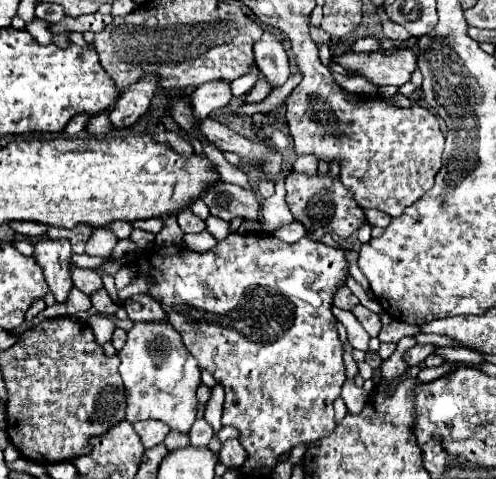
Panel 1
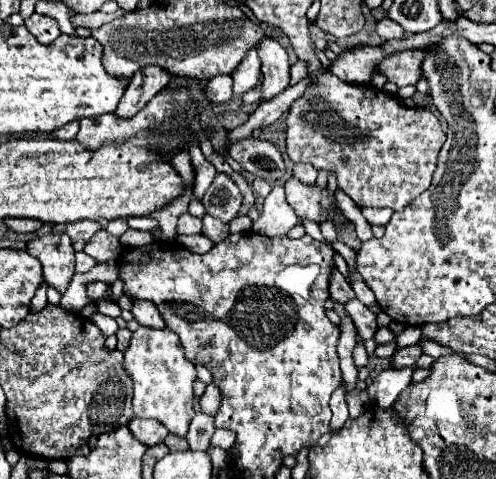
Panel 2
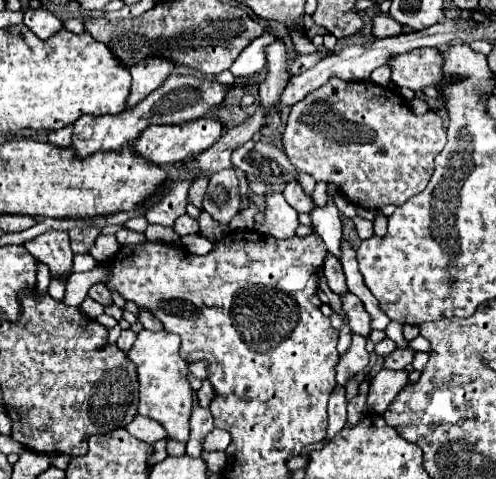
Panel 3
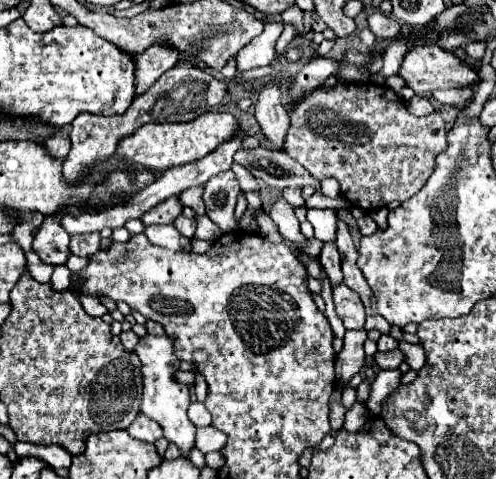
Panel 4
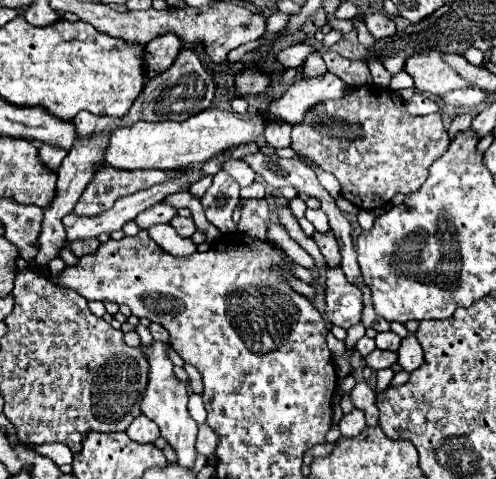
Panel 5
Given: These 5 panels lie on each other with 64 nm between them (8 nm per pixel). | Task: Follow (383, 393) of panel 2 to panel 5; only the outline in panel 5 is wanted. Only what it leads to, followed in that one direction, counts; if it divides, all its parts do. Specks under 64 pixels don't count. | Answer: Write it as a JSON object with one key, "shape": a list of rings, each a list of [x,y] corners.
{"shape":[[[390,368],[378,370],[378,374],[376,374],[376,396],[378,396],[378,392],[386,390],[392,384],[392,378],[394,378],[394,370],[390,370]]]}

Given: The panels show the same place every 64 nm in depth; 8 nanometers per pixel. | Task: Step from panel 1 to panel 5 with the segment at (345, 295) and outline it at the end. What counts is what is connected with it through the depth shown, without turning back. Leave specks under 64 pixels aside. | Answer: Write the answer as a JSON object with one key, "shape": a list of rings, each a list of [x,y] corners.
{"shape":[[[316,232],[312,238],[314,238],[314,242],[318,244],[322,256],[326,258],[328,268],[340,266],[340,248],[338,248],[338,242],[336,242],[334,234],[332,234],[332,232],[328,232],[328,234],[318,234],[318,232]]]}

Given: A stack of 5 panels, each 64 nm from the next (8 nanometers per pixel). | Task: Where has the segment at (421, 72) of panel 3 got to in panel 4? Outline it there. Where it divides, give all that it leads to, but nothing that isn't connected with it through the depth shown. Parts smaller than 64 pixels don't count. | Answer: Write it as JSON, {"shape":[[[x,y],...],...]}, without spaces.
{"shape":[[[414,46],[404,54],[404,60],[400,64],[398,76],[406,82],[408,88],[412,88],[418,96],[428,94],[432,90],[448,90],[448,88],[466,88],[478,84],[478,72],[466,66],[458,56],[452,52],[446,52],[436,46]]]}

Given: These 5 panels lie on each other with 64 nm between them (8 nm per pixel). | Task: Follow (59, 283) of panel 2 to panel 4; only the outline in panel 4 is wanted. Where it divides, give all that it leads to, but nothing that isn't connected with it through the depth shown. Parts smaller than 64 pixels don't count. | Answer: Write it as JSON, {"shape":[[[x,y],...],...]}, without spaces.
{"shape":[[[48,216],[48,218],[44,218],[44,222],[40,226],[40,232],[32,240],[32,250],[46,264],[52,264],[52,266],[66,264],[68,256],[70,256],[68,240],[70,240],[70,236],[60,226],[60,218],[58,216]]]}

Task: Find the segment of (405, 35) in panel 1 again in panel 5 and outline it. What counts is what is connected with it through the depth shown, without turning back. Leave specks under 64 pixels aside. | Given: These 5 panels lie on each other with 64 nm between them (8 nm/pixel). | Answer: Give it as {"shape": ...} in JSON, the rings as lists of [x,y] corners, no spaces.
{"shape":[[[380,12],[368,14],[368,16],[364,18],[364,22],[366,22],[370,34],[372,34],[376,40],[388,38],[388,36],[396,34],[396,22],[394,22],[392,18],[388,18],[386,14],[380,14]]]}

